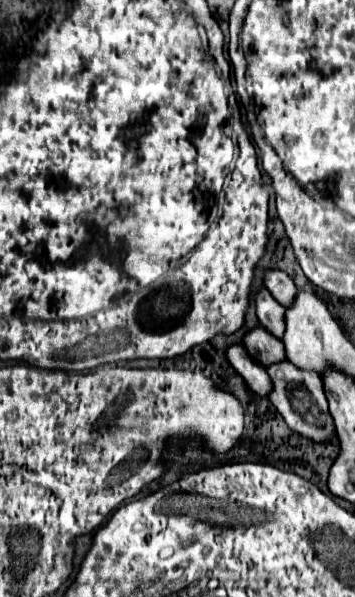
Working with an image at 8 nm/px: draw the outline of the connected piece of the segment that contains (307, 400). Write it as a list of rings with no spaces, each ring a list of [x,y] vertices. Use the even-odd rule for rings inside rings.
[[[289,360],[267,366],[265,372],[269,374],[273,384],[273,390],[269,392],[269,400],[283,416],[287,426],[315,442],[325,442],[327,436],[333,432],[333,418],[327,410],[327,398],[323,394],[323,382],[319,374],[315,370],[301,370],[299,366],[293,366],[293,362]]]

